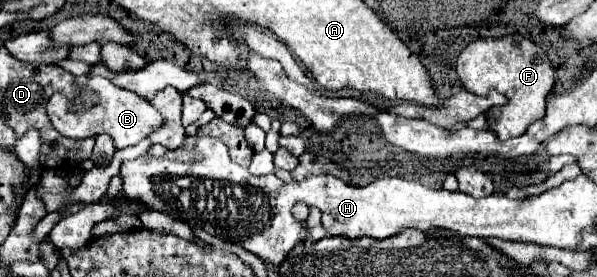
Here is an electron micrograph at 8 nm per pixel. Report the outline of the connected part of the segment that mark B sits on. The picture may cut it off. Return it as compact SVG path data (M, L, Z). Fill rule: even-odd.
M89 76L87 84L81 86L81 92L77 98L67 98L61 92L55 92L47 104L47 114L53 126L67 138L87 138L87 136L97 136L105 132L113 138L115 148L135 146L137 142L147 138L153 130L157 130L163 124L161 114L147 100L111 84L103 76ZM85 90L91 90L95 94L95 104L91 104L89 108L83 108L83 102L81 102L81 96L85 94Z

